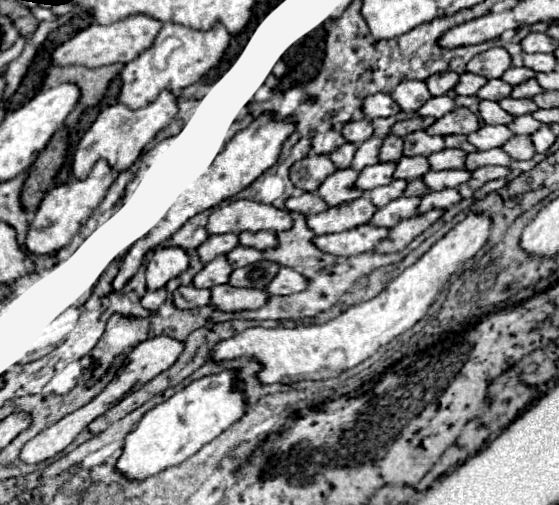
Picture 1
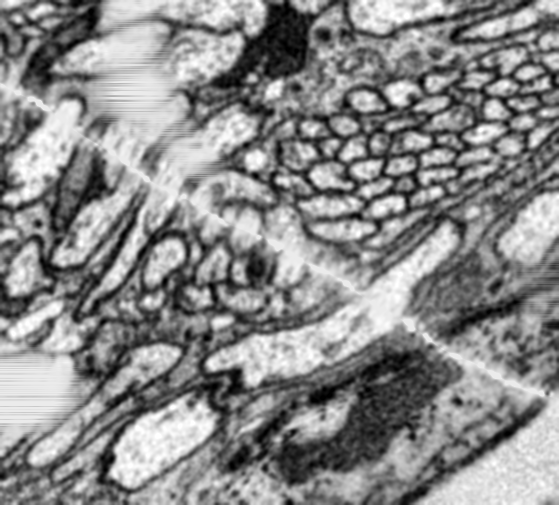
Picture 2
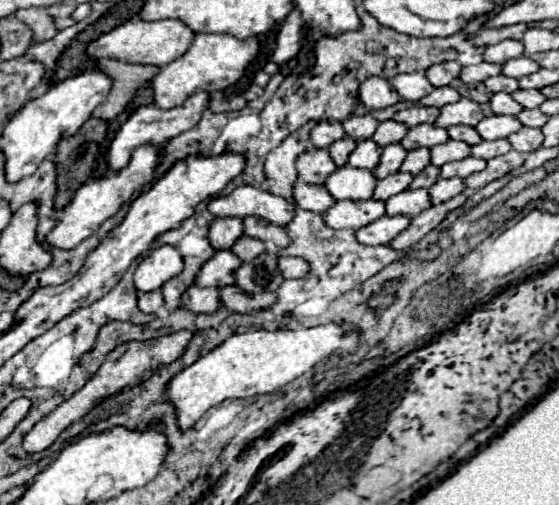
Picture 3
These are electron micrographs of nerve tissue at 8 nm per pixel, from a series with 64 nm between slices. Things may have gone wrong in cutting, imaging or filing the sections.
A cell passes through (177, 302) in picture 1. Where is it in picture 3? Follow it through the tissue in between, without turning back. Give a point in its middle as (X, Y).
(195, 299)

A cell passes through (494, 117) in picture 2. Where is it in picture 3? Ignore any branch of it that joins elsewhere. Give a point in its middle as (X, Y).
(501, 103)

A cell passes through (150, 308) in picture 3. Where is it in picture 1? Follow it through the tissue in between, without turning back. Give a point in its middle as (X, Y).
(152, 300)

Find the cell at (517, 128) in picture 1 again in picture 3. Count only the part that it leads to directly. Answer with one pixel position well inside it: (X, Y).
(532, 117)

